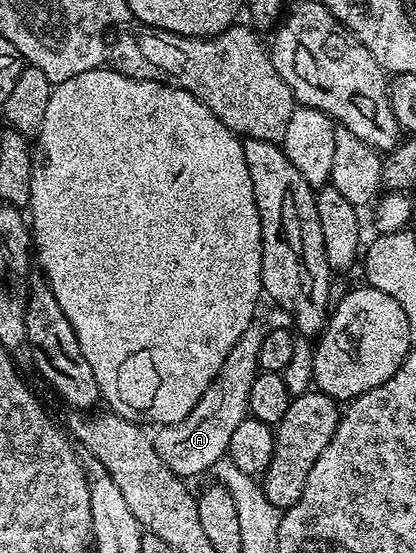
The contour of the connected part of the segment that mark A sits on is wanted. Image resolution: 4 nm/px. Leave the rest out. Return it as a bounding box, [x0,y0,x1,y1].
[152,324,266,480]

